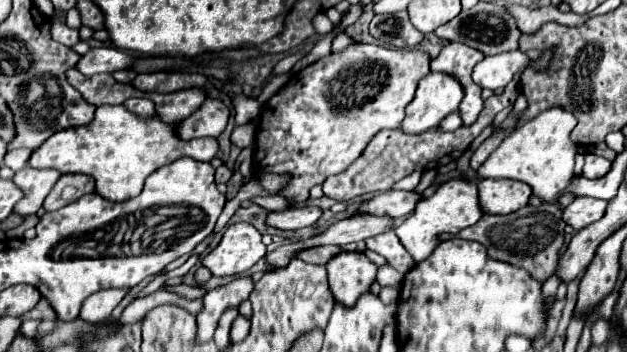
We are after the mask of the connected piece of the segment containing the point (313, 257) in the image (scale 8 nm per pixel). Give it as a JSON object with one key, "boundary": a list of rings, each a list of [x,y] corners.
{"boundary":[[[313,247],[311,251],[301,251],[297,257],[307,261],[307,263],[317,263],[317,265],[325,265],[333,255],[345,251],[343,247]]]}

